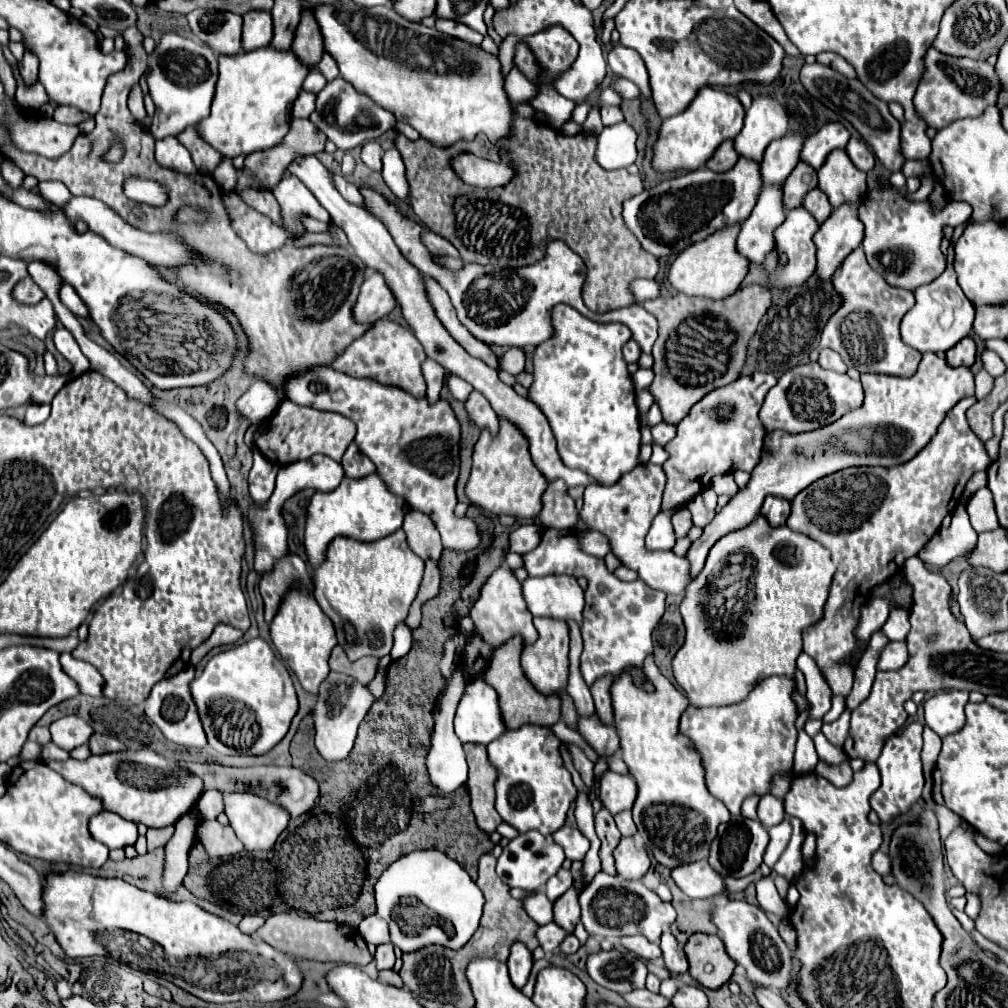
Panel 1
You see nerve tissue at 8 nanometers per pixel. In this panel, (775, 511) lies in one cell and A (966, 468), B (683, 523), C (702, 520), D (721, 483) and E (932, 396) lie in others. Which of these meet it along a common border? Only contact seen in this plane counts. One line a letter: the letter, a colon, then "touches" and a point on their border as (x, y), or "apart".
A: touches (790, 512)
B: apart
C: apart
D: apart
E: touches (773, 495)

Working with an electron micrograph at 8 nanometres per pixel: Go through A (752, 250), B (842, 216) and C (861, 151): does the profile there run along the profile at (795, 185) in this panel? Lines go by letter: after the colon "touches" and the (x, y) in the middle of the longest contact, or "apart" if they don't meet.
A: touches (783, 197)
B: apart
C: apart

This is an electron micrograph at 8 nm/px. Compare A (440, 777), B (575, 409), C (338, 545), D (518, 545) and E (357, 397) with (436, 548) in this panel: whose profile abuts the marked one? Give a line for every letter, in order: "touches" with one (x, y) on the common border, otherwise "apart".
A: apart
B: apart
C: touches (410, 546)
D: apart
E: touches (434, 523)

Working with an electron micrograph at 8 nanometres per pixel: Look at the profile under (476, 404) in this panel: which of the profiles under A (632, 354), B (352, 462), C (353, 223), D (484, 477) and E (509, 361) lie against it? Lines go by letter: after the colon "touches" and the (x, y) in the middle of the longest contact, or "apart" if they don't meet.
A: apart
B: apart
C: touches (488, 401)
D: touches (490, 430)
E: apart

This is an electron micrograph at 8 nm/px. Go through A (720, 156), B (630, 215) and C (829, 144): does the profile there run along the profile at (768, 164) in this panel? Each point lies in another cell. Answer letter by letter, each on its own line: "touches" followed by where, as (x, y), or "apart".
A: apart
B: touches (760, 174)
C: touches (801, 149)

